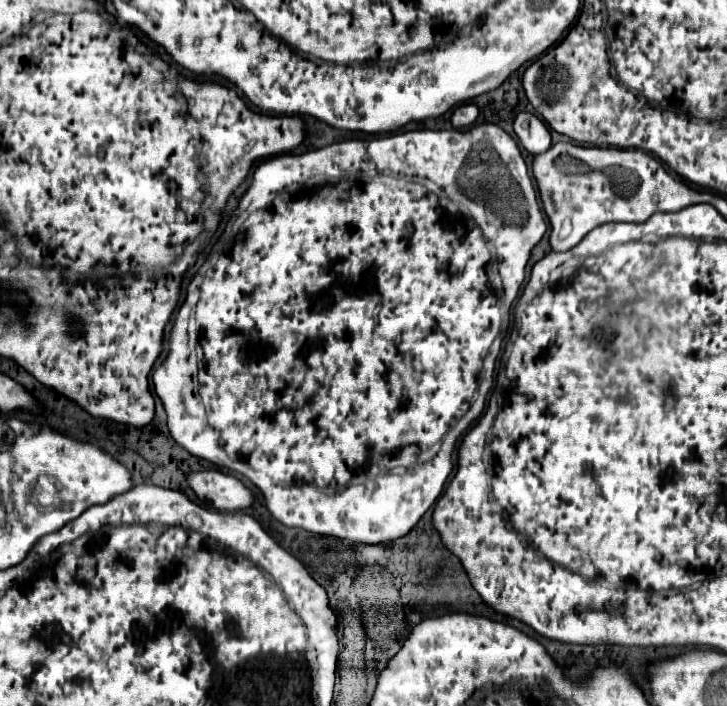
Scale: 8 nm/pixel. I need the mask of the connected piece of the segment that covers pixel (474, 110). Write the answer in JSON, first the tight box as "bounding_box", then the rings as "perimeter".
{"bounding_box":[451,102,479,130],"perimeter":[[[466,102],[453,110],[451,124],[457,130],[465,130],[465,128],[473,126],[477,120],[477,116],[479,116],[479,108],[473,102]]]}

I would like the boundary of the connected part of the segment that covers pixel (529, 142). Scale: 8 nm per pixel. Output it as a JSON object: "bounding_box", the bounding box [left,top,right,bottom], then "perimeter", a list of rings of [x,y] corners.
{"bounding_box":[513,112,551,156],"perimeter":[[[521,112],[515,122],[513,122],[513,130],[521,142],[521,146],[537,156],[537,154],[543,154],[549,146],[551,146],[551,134],[549,134],[549,128],[533,114],[529,112]]]}

